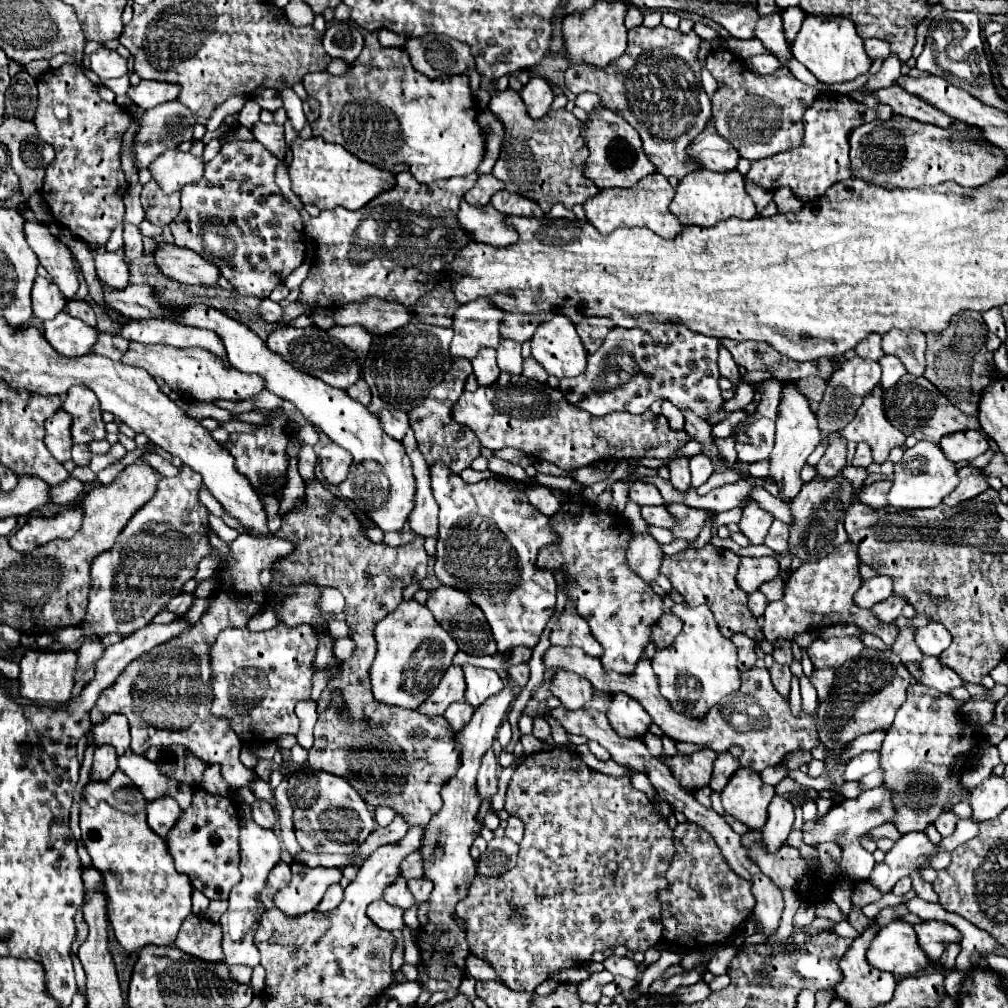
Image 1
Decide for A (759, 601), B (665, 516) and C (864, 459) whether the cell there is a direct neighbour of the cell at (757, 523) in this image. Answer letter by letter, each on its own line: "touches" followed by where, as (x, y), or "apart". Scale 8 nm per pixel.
A: apart
B: apart
C: apart

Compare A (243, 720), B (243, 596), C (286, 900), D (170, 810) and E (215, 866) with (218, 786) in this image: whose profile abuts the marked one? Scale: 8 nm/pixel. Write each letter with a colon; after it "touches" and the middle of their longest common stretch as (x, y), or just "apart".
A: apart
B: touches (222, 775)
C: apart
D: apart
E: touches (216, 794)

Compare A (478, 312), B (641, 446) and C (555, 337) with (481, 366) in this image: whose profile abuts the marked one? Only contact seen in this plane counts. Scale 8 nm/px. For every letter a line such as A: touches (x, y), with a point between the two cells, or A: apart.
A: touches (483, 347)
B: touches (491, 383)
C: apart

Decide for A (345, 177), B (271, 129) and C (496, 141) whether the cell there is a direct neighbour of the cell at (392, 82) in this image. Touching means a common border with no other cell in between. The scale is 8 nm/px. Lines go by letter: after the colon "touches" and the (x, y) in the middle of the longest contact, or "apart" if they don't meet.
A: touches (354, 154)
B: apart
C: touches (485, 136)

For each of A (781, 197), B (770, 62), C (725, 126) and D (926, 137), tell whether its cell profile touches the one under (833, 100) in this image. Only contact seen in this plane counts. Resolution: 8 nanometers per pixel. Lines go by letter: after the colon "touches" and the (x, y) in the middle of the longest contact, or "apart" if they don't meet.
A: touches (791, 190)
B: apart
C: touches (802, 138)
D: touches (848, 146)

